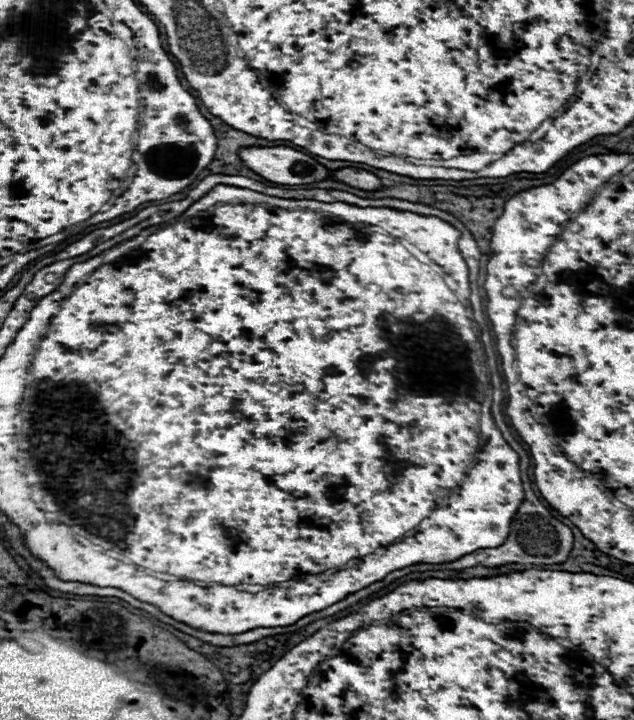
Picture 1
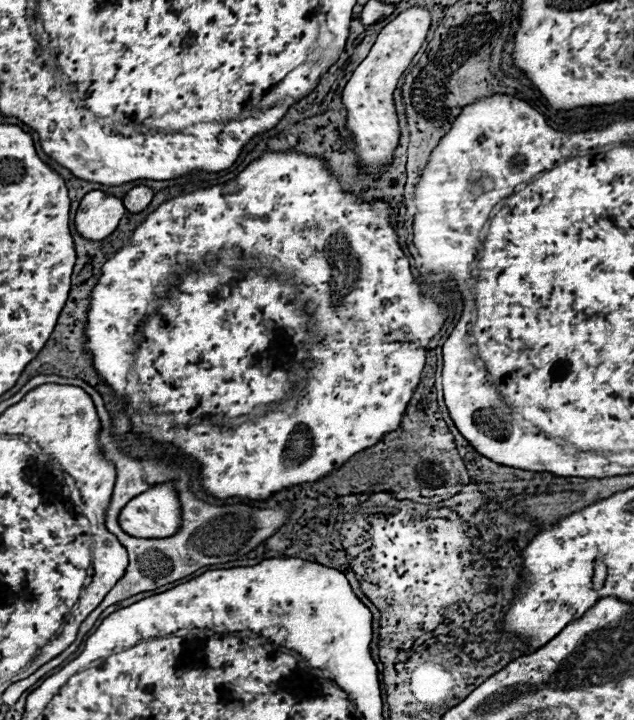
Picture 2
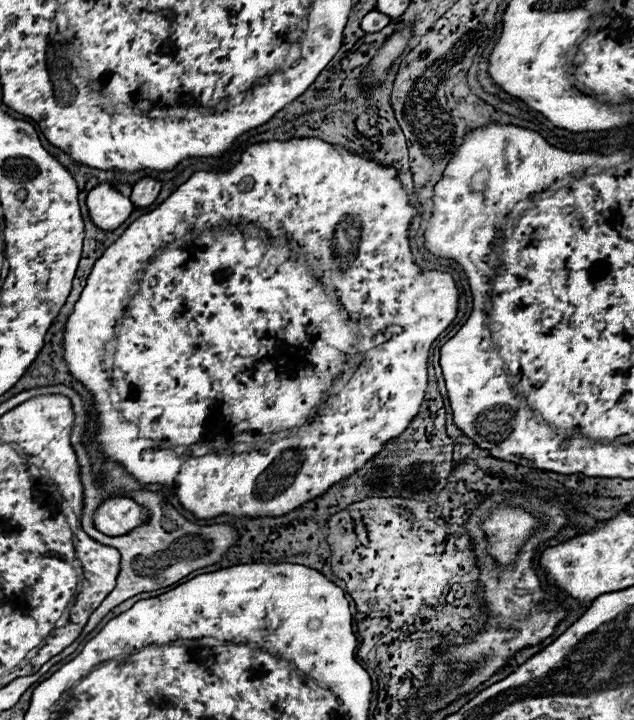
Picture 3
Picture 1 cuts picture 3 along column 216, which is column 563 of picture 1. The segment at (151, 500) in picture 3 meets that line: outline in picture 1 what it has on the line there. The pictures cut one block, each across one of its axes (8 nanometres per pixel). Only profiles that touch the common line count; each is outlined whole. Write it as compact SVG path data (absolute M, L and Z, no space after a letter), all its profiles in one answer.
M532 492L532 502L524 500L524 504L518 508L518 512L510 524L510 534L502 546L480 548L472 554L462 556L460 560L440 564L440 570L464 570L464 568L472 568L472 566L494 568L494 566L508 564L508 562L516 562L516 564L562 564L572 550L572 542L574 542L574 538L572 538L570 528L566 524L562 524L558 518L554 518L550 514L550 510Z

